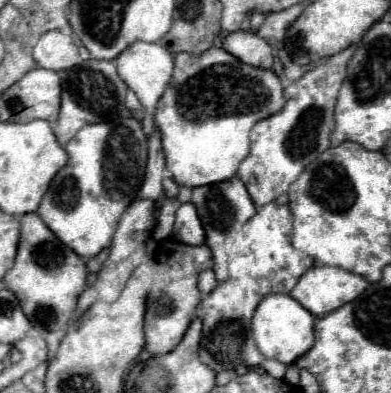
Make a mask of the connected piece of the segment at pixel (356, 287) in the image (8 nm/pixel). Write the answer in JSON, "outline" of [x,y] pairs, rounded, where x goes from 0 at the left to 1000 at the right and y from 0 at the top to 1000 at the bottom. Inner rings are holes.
{"outline":[[[798,679],[788,684],[742,751],[783,781],[798,802],[824,807],[880,771],[905,766],[931,746],[941,715],[926,700],[895,695],[870,679]]]}

